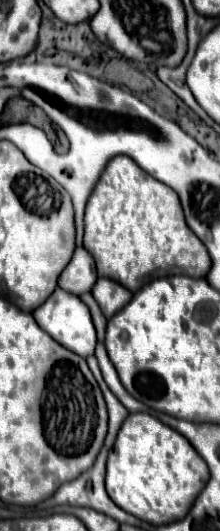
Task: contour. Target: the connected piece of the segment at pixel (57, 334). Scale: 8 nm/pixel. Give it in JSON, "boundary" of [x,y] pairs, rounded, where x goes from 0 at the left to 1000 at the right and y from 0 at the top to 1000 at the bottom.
{"boundary":[[[255,542],[236,550],[236,557],[191,576],[173,576],[145,591],[155,591],[155,603],[173,606],[173,614],[191,621],[209,621],[245,640],[264,640],[264,648],[282,648],[291,655],[318,655],[327,663],[345,663],[373,674],[400,674],[409,667],[427,667],[436,621],[427,621],[427,610],[418,610],[391,573],[345,554]]]}

